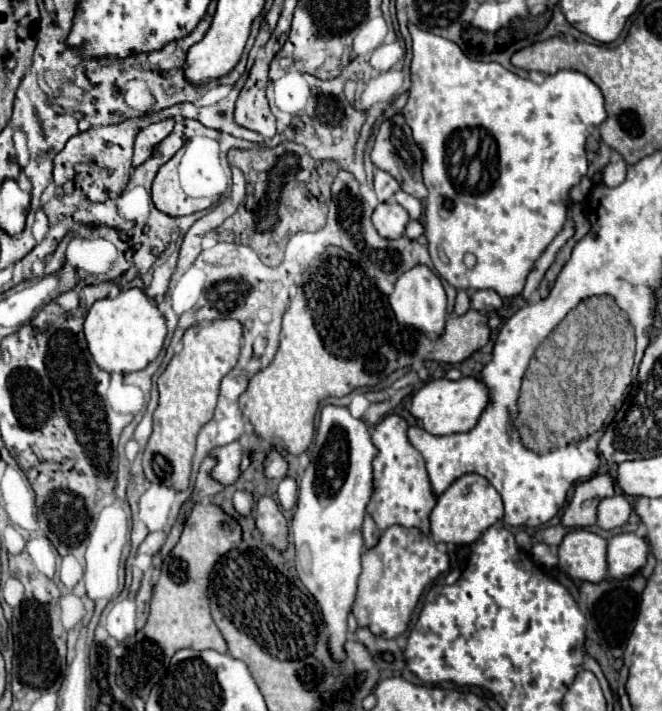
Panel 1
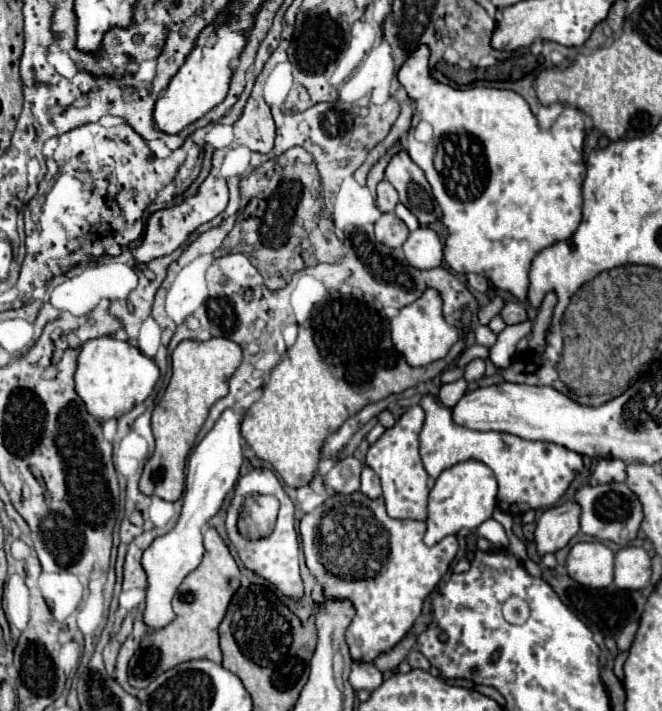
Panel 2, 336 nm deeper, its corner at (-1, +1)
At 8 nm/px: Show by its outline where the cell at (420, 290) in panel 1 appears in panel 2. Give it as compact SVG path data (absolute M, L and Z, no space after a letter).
M425 291L425 295L421 295L421 299L417 299L417 303L403 307L399 311L399 315L395 319L391 319L391 339L393 339L393 345L397 347L397 351L403 353L403 357L407 359L407 363L411 367L425 367L447 355L447 351L453 347L453 343L457 343L459 331L443 319L441 297L437 295L437 291Z

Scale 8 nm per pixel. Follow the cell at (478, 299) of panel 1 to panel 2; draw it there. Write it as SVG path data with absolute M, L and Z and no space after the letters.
M513 301L505 303L501 315L503 315L503 321L505 321L507 325L517 325L517 323L527 321L527 311L525 311L525 307L523 307L521 303L513 303Z

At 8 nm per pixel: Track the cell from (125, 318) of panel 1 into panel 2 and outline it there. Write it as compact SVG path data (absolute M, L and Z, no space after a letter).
M99 337L87 341L79 351L79 365L75 371L75 391L83 401L87 413L99 423L107 419L119 419L129 413L135 405L143 403L159 379L159 369L153 359L145 357L139 349L127 341L113 337Z

